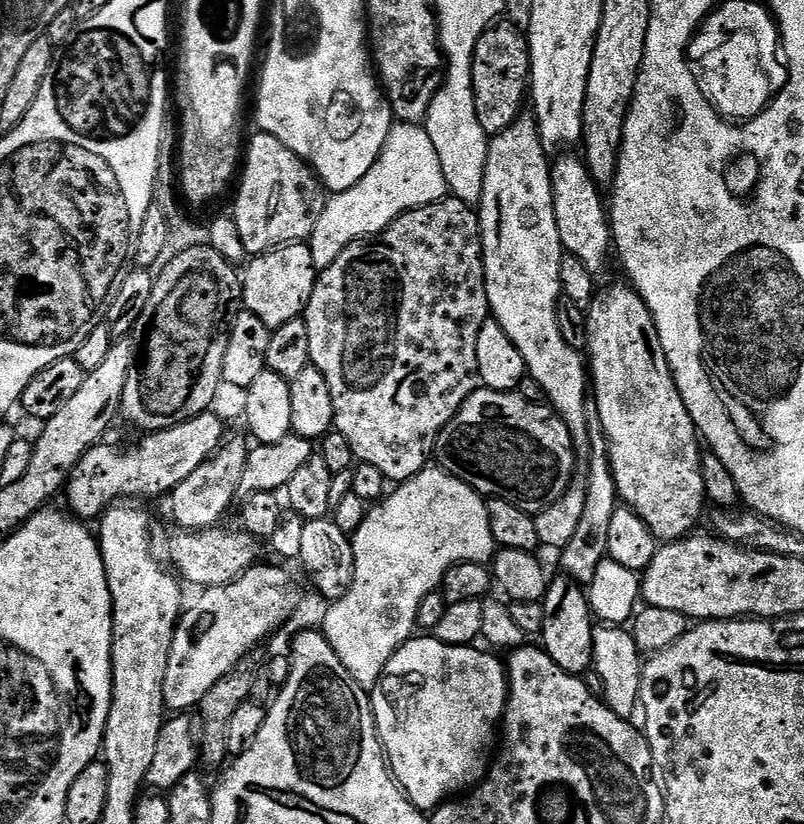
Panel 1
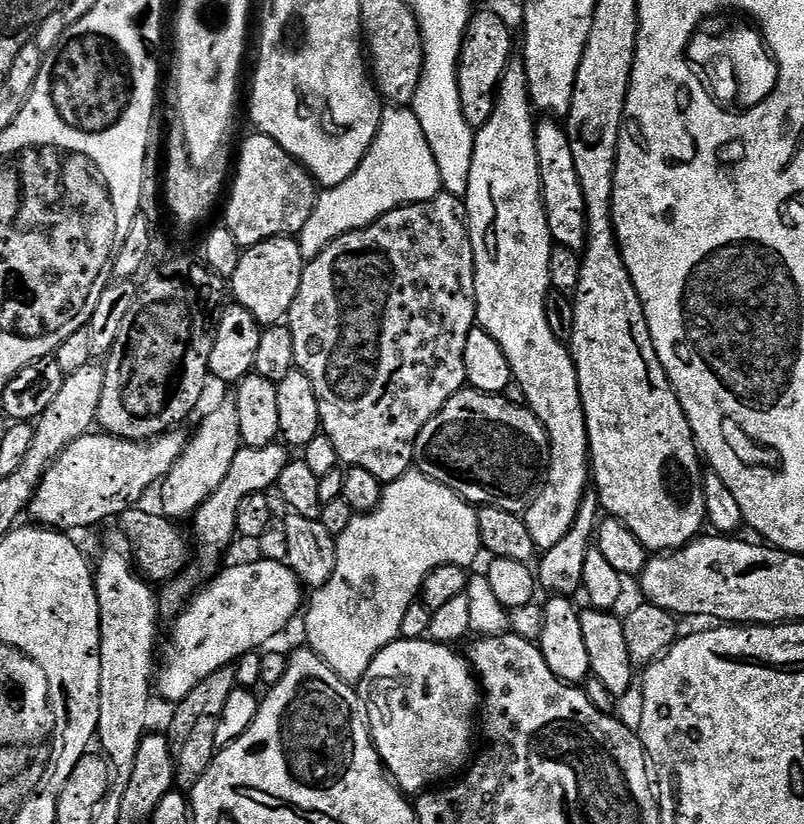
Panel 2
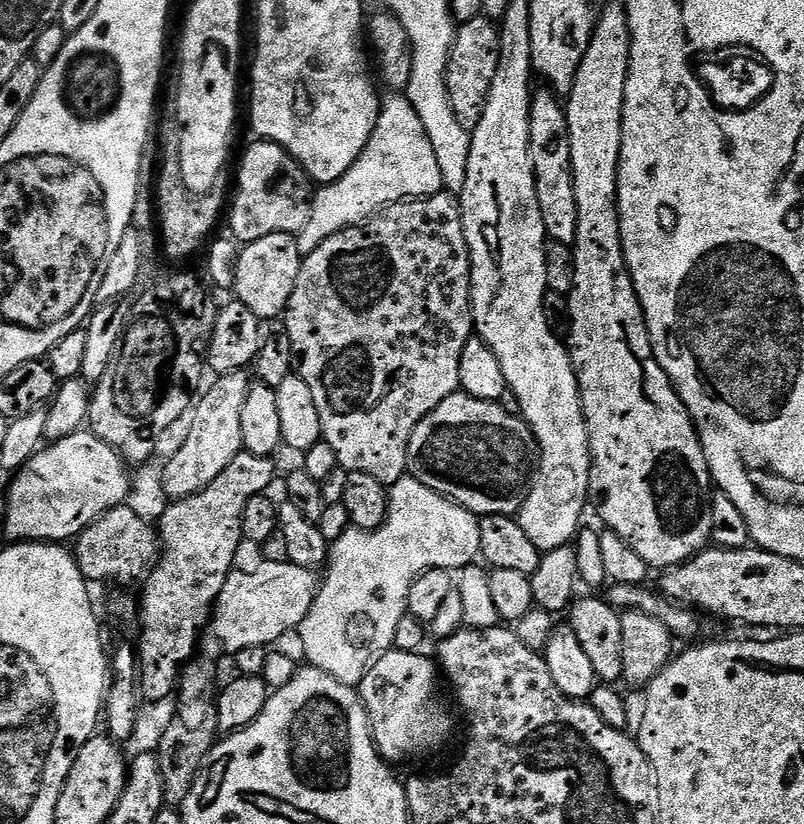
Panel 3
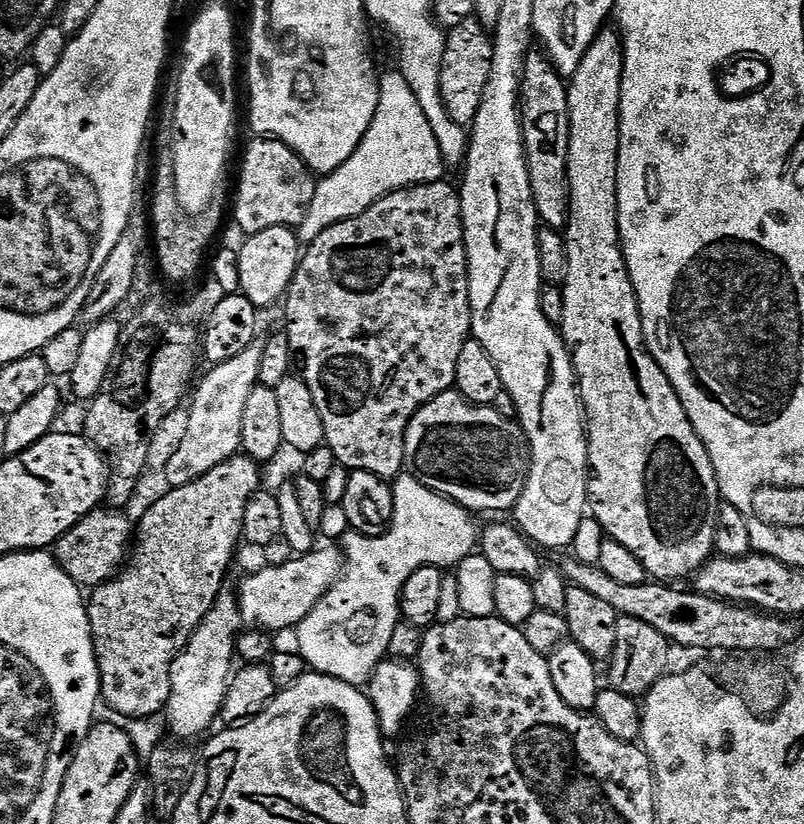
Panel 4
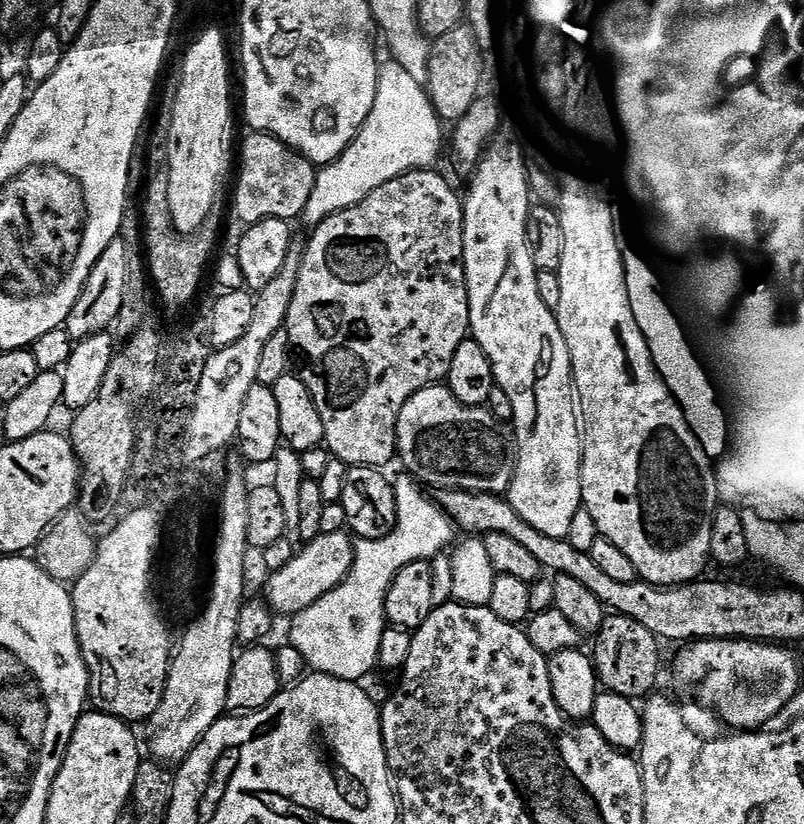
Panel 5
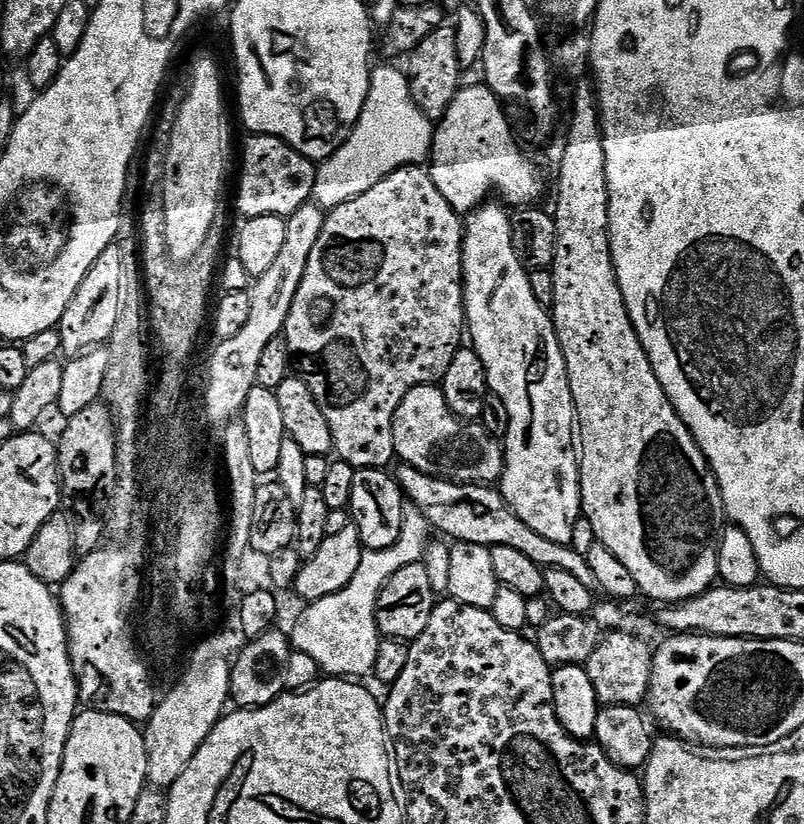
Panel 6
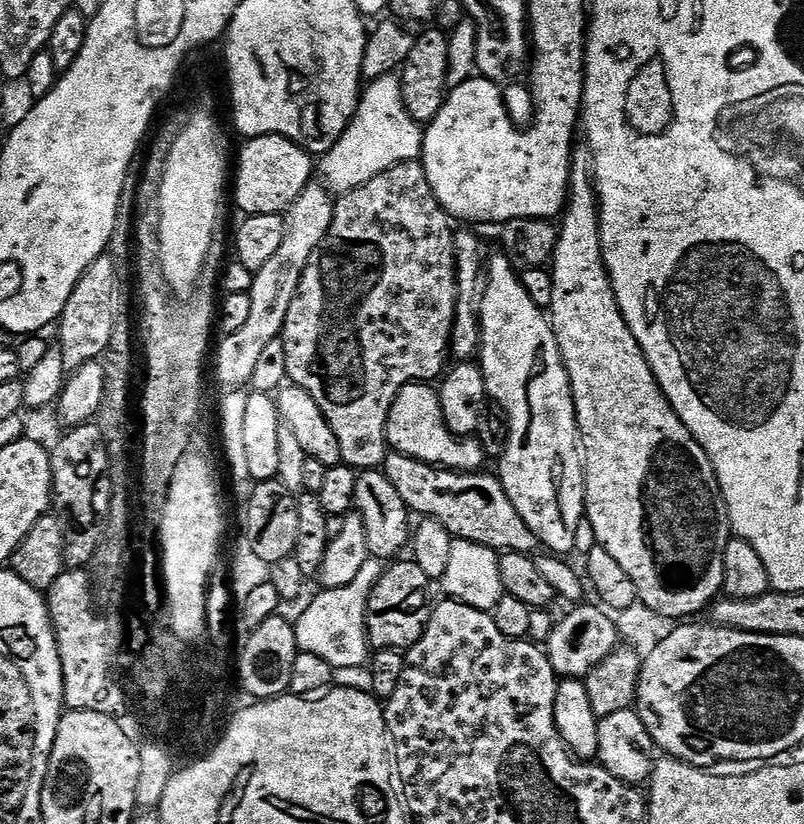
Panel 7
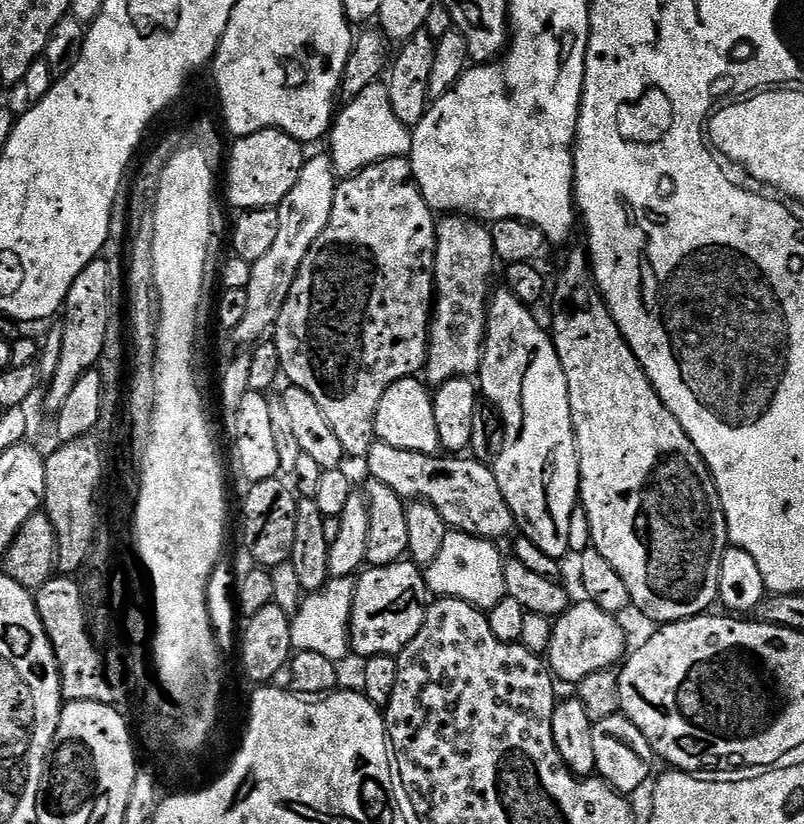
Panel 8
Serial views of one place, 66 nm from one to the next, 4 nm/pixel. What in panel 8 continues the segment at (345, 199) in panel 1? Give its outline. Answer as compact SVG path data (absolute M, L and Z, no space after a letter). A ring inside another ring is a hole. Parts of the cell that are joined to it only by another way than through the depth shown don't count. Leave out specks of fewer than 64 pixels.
M384 82L366 86L366 90L362 90L356 98L347 101L337 111L332 122L331 140L332 164L340 178L350 177L379 160L389 160L395 156L407 157L412 150L411 131L402 122L398 122L398 114L394 114L394 106L390 106L388 86Z

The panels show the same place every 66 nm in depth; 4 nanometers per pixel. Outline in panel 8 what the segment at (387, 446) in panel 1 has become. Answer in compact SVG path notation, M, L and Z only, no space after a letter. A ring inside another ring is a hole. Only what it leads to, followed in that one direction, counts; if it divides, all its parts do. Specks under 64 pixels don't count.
M395 156L389 160L379 160L376 164L366 166L360 172L341 179L336 186L334 206L330 210L330 222L326 222L326 230L318 234L314 246L310 246L310 254L302 262L298 274L294 278L294 286L290 286L290 294L286 298L286 306L282 306L282 314L274 325L274 339L278 346L278 358L283 379L291 387L306 390L318 402L326 422L334 429L338 442L342 442L345 457L367 457L370 446L376 439L376 415L378 402L382 402L382 394L394 386L394 382L407 380L425 371L428 363L428 325L432 323L432 305L436 290L436 225L437 217L432 208L422 198L420 188L412 178L412 165L407 159Z

